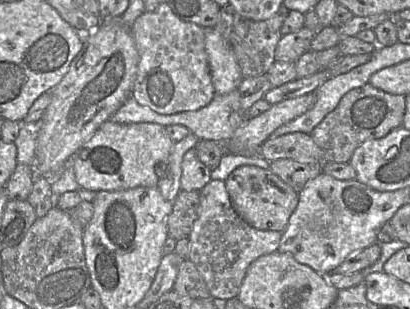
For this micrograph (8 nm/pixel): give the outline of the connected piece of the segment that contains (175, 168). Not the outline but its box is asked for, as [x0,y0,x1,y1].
[158,133,199,202]

